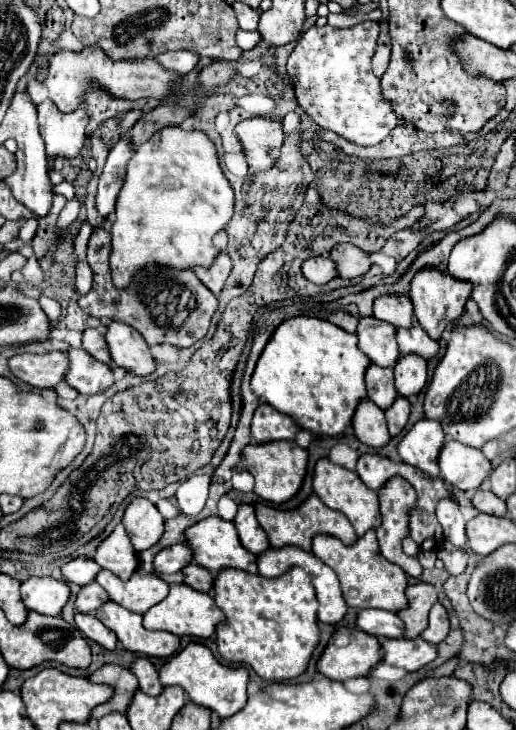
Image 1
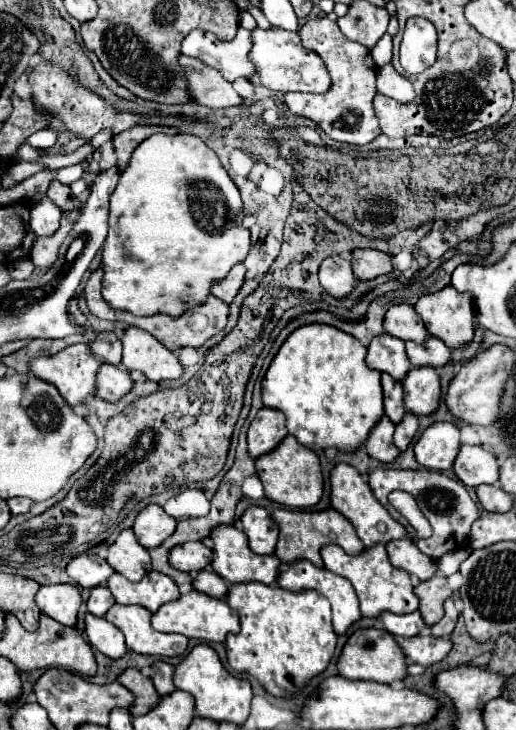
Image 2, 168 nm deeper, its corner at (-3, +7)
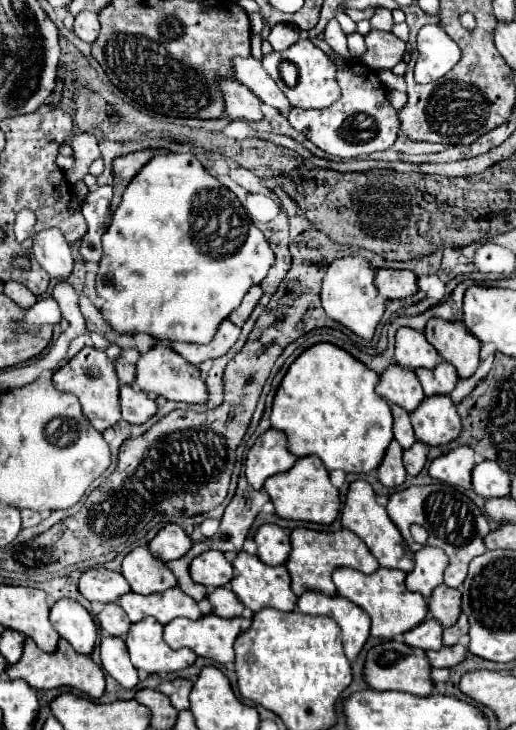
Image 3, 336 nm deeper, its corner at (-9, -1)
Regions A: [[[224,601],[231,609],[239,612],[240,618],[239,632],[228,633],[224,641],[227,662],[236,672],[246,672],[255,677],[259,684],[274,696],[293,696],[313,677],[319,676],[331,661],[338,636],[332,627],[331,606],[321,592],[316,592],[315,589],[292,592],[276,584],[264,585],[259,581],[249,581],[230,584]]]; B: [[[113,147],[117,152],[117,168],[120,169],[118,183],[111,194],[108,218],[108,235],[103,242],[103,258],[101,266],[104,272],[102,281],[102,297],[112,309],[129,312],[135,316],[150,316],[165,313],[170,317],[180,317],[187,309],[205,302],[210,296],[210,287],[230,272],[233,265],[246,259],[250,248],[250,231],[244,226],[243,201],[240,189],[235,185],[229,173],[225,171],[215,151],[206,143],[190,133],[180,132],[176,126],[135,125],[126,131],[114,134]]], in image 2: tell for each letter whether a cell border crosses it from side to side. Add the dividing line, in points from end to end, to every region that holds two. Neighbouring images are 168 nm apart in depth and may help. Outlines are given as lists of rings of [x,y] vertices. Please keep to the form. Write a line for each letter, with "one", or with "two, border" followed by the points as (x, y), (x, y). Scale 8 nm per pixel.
A: one
B: two, border (179, 132), (174, 134), (156, 133), (148, 136), (131, 153), (126, 167), (120, 172)

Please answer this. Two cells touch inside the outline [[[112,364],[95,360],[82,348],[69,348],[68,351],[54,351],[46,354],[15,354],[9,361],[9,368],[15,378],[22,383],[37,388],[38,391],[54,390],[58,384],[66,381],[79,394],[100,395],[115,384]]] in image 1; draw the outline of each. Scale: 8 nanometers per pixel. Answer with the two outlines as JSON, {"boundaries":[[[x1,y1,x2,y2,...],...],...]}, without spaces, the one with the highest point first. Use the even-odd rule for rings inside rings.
{"boundaries":[[[69,348,67,354,71,367,65,381,79,394,100,395,115,384,112,364,95,360,82,348]],[[67,351,46,354,15,354,9,361,9,368,15,378,22,383,37,388,38,391,54,390,67,379,71,367]]]}

